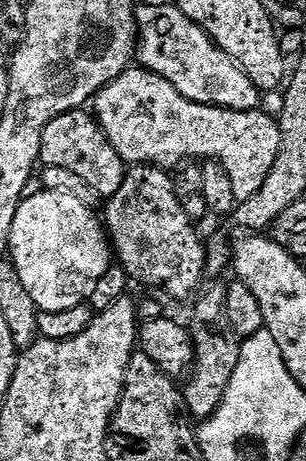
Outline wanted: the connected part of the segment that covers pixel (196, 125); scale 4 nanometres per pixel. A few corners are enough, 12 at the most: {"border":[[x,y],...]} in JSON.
{"border":[[125,69],[92,102],[127,166],[191,159],[228,171],[238,201],[264,187],[277,120],[184,99]]}

